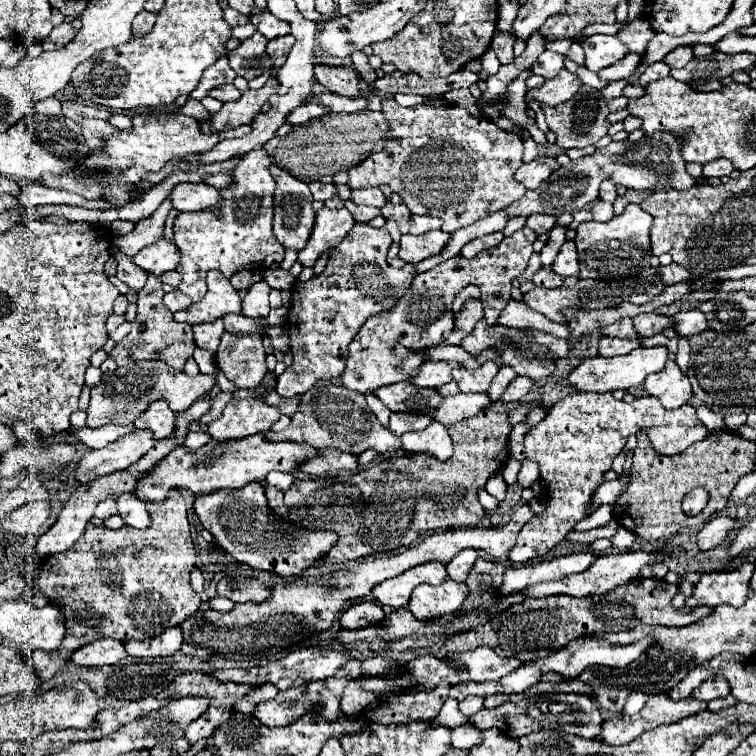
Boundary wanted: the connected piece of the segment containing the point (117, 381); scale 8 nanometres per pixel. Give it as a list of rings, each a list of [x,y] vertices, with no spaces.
[[[157,360],[131,362],[129,366],[117,368],[113,374],[103,374],[101,382],[91,388],[91,402],[87,406],[87,426],[99,428],[105,424],[133,424],[155,400],[165,400],[175,414],[185,412],[187,408],[191,408],[191,404],[195,404],[211,390],[213,382],[213,376],[197,374],[195,378],[189,378],[185,372],[175,372],[173,368],[167,368],[165,362]]]

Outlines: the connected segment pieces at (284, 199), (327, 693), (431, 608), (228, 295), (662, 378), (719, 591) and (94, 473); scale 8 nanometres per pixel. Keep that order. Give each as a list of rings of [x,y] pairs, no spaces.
[[[271,164],[271,176],[277,184],[275,194],[273,194],[273,206],[275,206],[275,218],[273,218],[273,232],[277,236],[277,240],[293,250],[301,250],[311,234],[313,222],[315,222],[315,212],[311,208],[313,196],[309,192],[309,186],[301,180],[297,180],[295,176],[291,176],[289,172],[285,172],[283,168],[279,168],[277,164]]]
[[[345,666],[331,678],[327,680],[319,680],[319,682],[307,682],[307,684],[301,684],[297,688],[291,688],[291,690],[285,690],[285,692],[279,692],[273,700],[267,700],[267,702],[261,702],[257,704],[253,716],[265,724],[265,726],[289,726],[293,722],[297,722],[305,712],[309,712],[309,704],[325,704],[325,708],[321,708],[321,716],[325,716],[327,720],[335,720],[339,716],[339,702],[341,702],[341,696],[343,696],[343,690],[345,686],[349,684],[349,678],[347,676],[341,676],[345,672]]]
[[[445,580],[439,586],[417,586],[409,600],[409,610],[417,620],[437,618],[461,608],[465,600],[465,584]]]
[[[217,270],[207,274],[207,294],[203,300],[191,304],[187,310],[175,314],[177,322],[187,324],[201,324],[213,322],[223,318],[225,314],[239,314],[241,312],[241,294],[231,286],[231,282]]]
[[[669,360],[661,372],[647,376],[645,390],[651,396],[659,398],[667,410],[673,410],[683,406],[689,400],[691,384],[689,378],[679,370],[677,362]]]
[[[739,564],[731,572],[707,572],[695,584],[693,594],[685,602],[687,606],[741,606],[749,596],[749,580],[753,564]]]
[[[137,430],[133,434],[121,436],[115,442],[107,444],[99,450],[89,450],[83,454],[75,468],[75,480],[79,484],[87,484],[103,474],[113,474],[129,468],[141,456],[145,456],[153,446],[153,434],[149,430]]]

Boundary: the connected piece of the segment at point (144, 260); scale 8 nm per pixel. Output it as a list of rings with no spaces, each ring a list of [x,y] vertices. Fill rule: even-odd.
[[[161,238],[157,244],[143,248],[133,258],[133,262],[137,262],[149,274],[161,276],[163,272],[177,268],[177,264],[179,264],[179,252],[177,252],[175,244],[171,244],[165,238]]]

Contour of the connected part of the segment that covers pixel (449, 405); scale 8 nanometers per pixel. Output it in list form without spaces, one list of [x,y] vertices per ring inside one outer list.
[[[455,394],[449,398],[443,398],[437,410],[433,412],[433,418],[445,426],[455,424],[459,420],[465,420],[473,414],[477,414],[481,408],[491,406],[491,400],[487,394]]]

